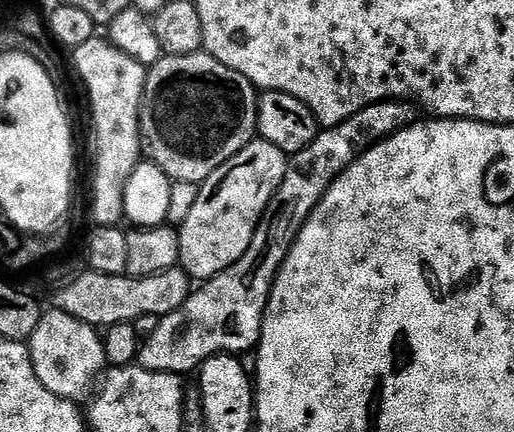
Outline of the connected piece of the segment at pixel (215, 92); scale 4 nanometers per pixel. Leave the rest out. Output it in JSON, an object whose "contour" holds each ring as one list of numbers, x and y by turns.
{"contour":[[205,50,184,56,162,55,156,64,150,65,147,84,143,87,143,103,139,109,141,144,145,156,155,164,171,181,204,184,223,164,227,164,257,136,259,102,254,84,237,70,217,62]]}

